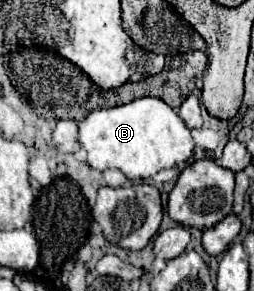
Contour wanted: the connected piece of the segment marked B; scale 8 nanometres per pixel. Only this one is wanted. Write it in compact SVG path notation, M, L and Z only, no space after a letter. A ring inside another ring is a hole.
M140 97L126 105L92 111L78 123L78 141L80 149L76 153L81 155L60 153L50 136L50 163L53 158L53 163L63 163L66 168L79 168L76 165L85 163L98 171L120 169L132 181L154 177L162 169L170 169L178 163L188 161L194 149L190 129L174 113L172 107L168 107L162 99L156 97ZM56 155L58 161L54 161Z

